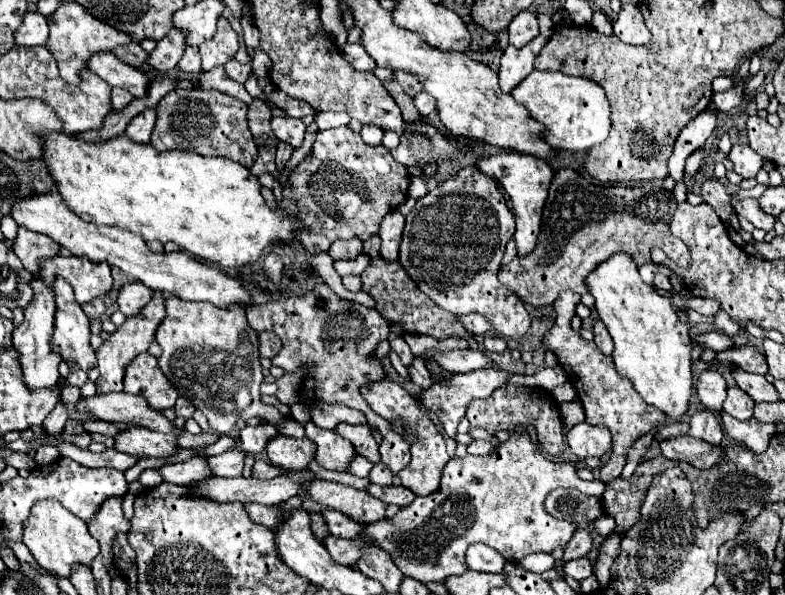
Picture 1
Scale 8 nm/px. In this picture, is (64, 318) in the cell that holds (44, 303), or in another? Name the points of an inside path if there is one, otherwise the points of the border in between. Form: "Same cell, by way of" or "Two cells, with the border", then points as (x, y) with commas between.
Two cells, with the border (49, 286), (55, 297), (54, 330), (51, 336), (51, 346), (56, 353), (60, 354), (60, 357), (63, 357), (63, 361)

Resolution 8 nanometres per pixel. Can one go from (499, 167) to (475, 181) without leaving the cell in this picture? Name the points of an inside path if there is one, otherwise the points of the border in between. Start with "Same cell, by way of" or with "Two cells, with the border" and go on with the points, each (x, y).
Two cells, with the border (475, 165), (483, 174), (492, 176), (506, 196), (516, 224), (513, 238)

